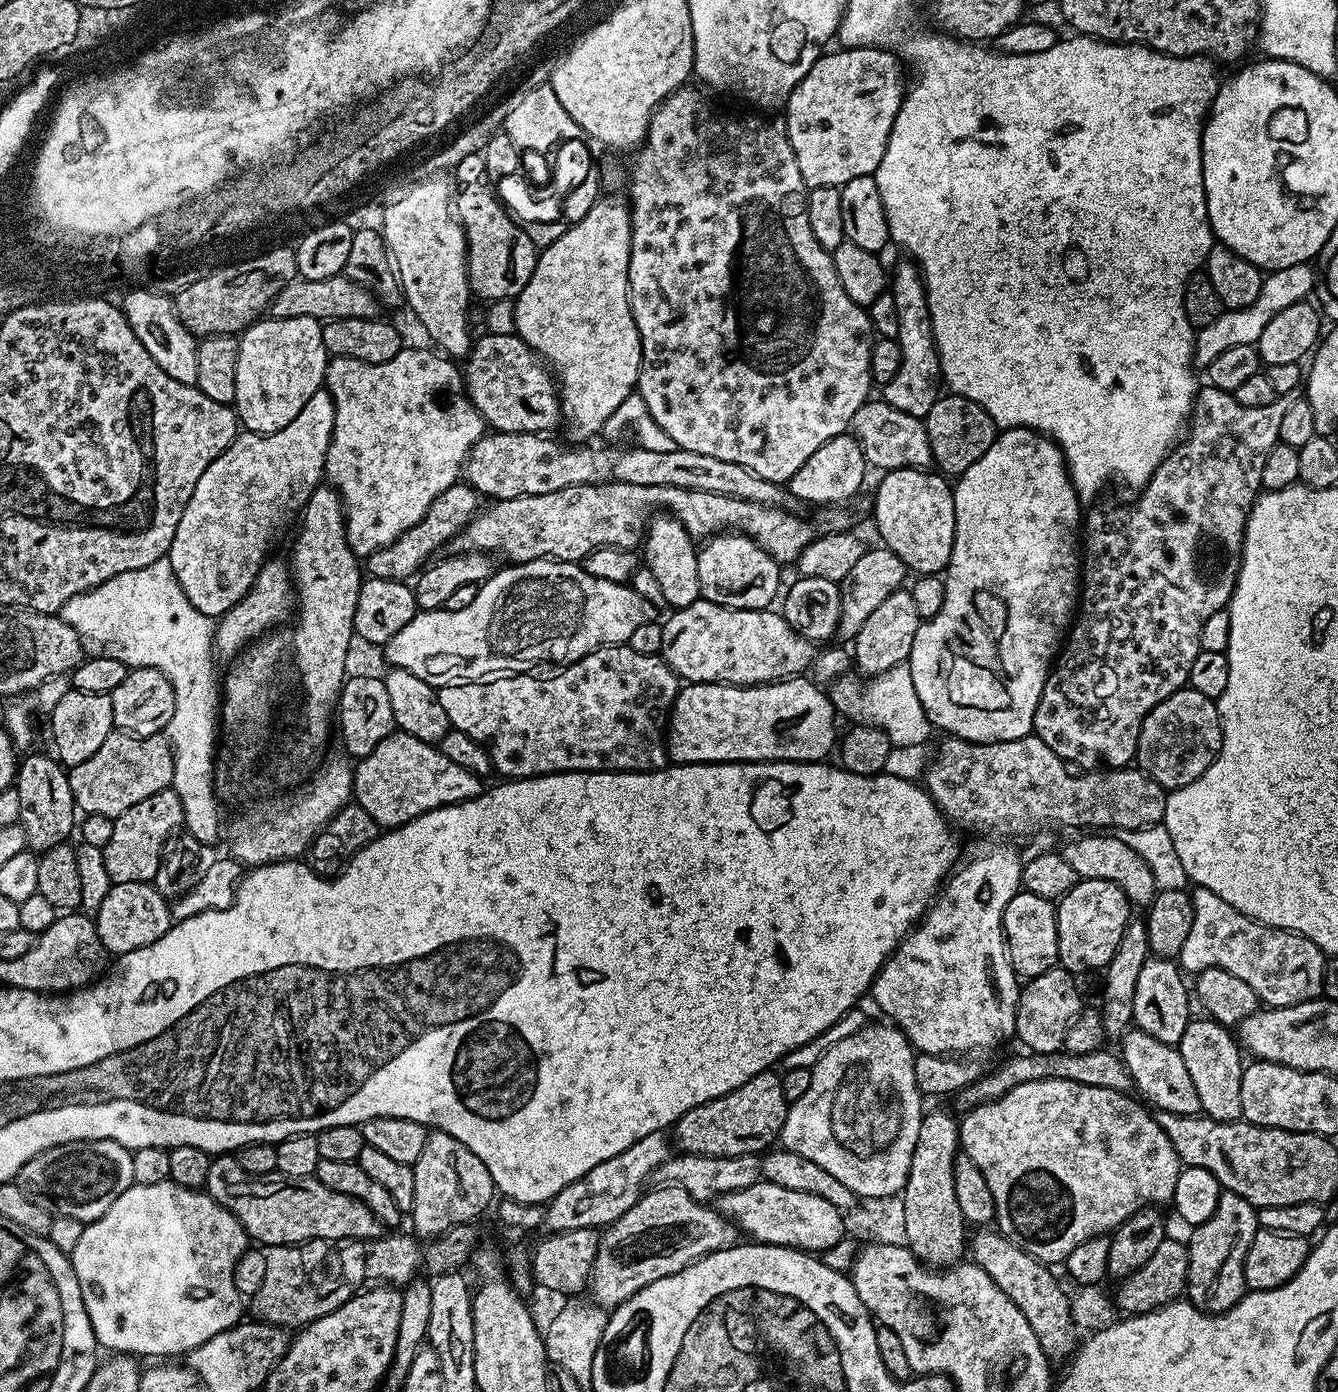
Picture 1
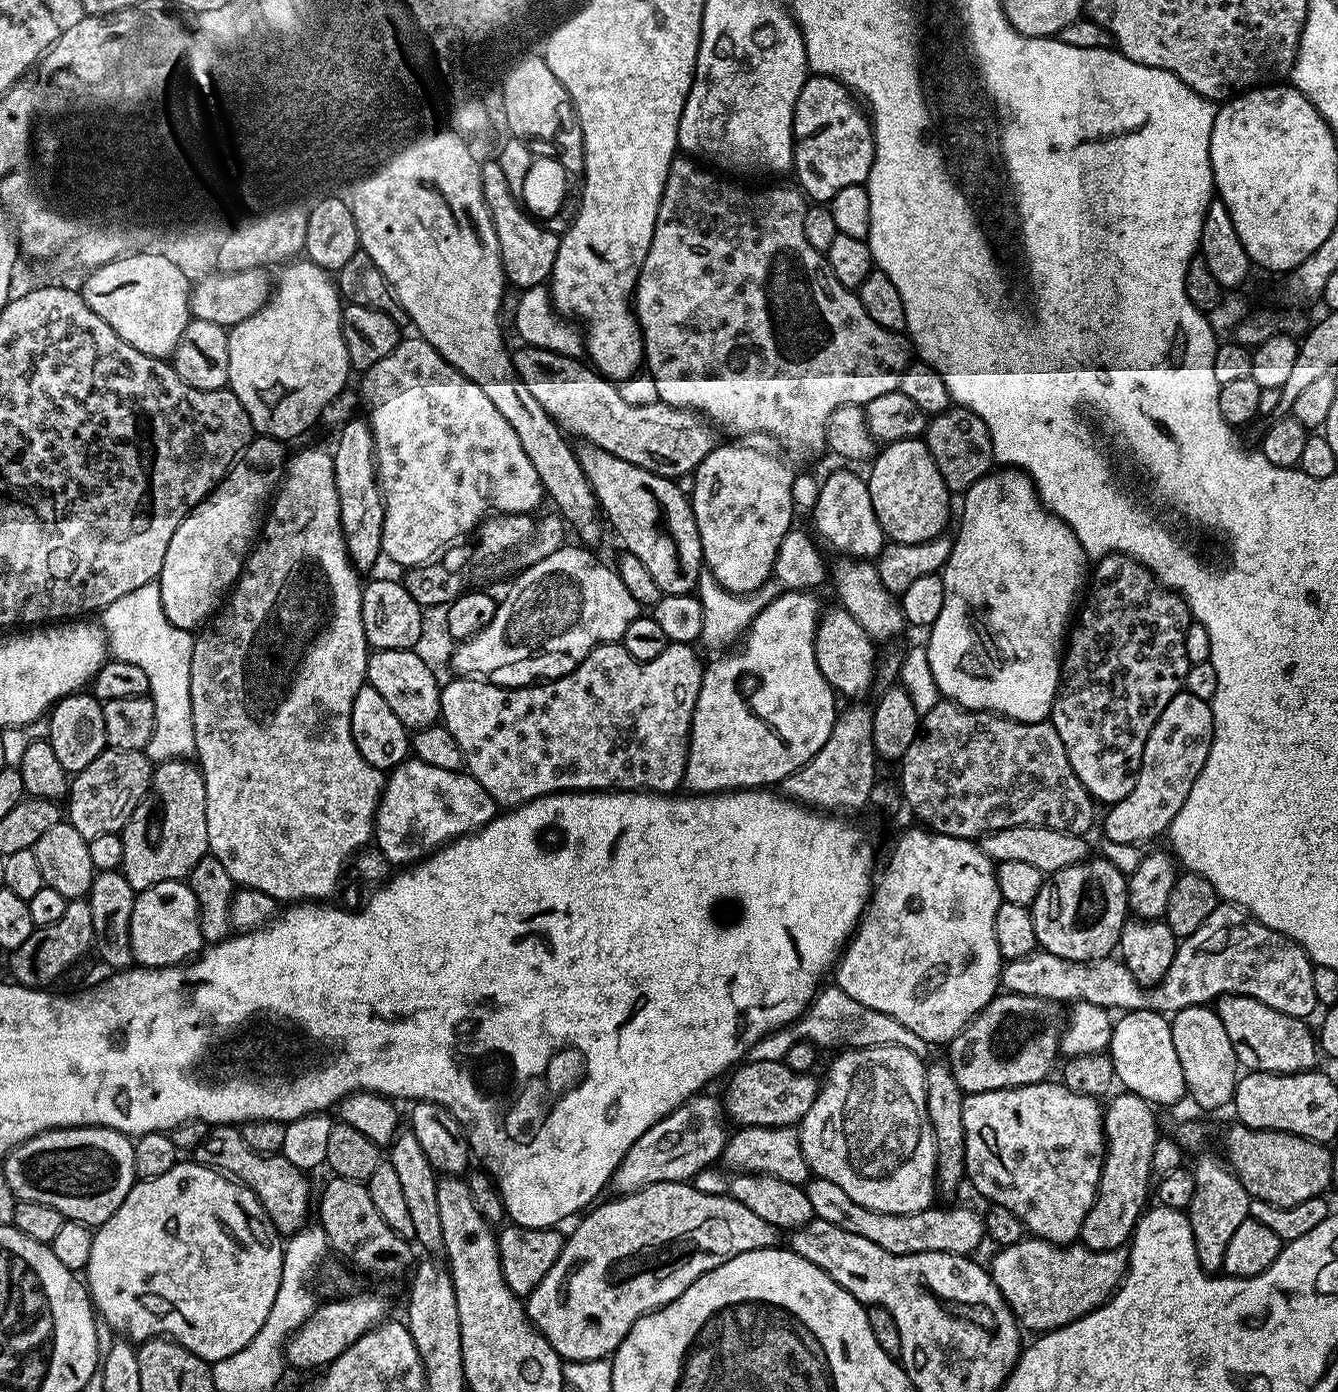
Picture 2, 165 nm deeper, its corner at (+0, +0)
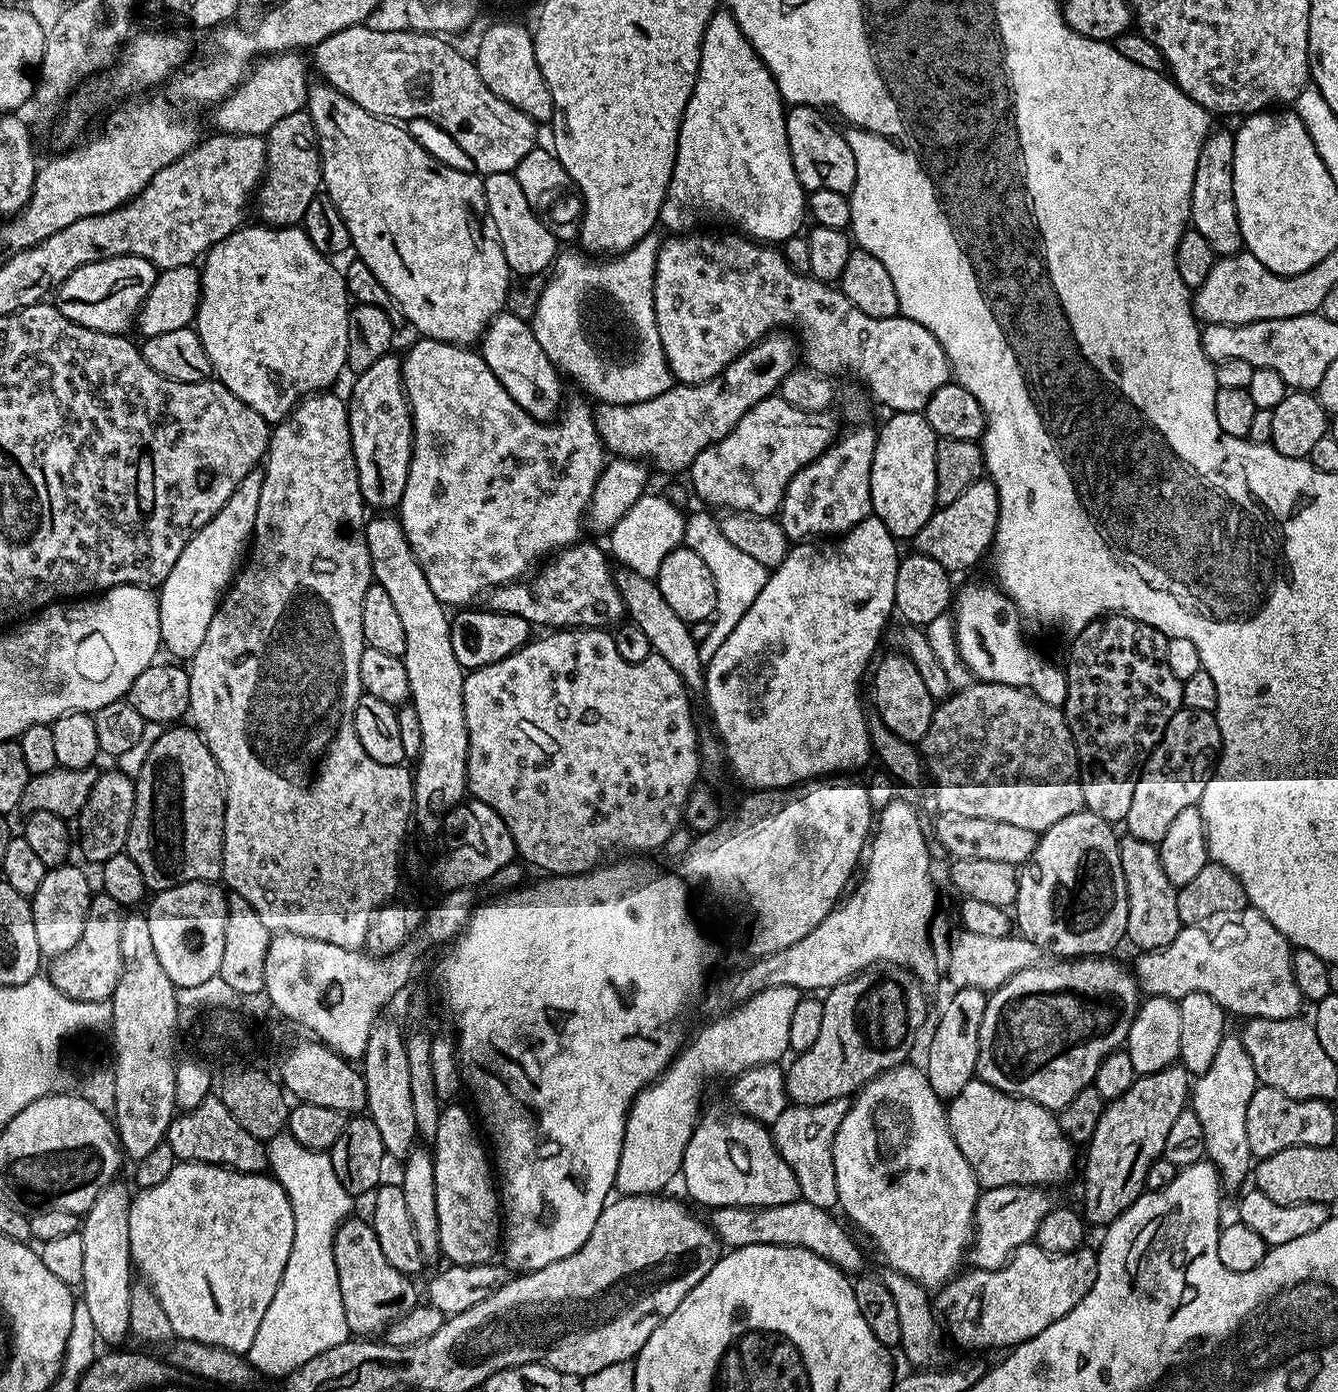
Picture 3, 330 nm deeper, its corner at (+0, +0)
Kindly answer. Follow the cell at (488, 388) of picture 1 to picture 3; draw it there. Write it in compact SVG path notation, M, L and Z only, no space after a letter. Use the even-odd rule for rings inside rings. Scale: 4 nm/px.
M788 330L769 332L706 382L676 382L670 390L658 394L658 398L637 404L597 403L594 415L600 441L613 457L647 462L660 472L691 469L694 458L698 458L706 446L726 438L758 402L777 395L780 381L788 377L797 364L795 335Z

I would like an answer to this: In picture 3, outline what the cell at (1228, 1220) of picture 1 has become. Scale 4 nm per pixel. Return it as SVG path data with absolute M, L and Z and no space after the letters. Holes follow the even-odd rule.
M1225 1035L1210 1070L1195 1077L1190 1088L1190 1107L1202 1122L1204 1155L1220 1174L1220 1183L1225 1189L1236 1188L1244 1179L1249 1179L1254 1168L1254 1157L1250 1150L1250 1138L1246 1138L1246 1106L1256 1092L1258 1081L1254 1074L1254 1062L1246 1054L1239 1035Z

